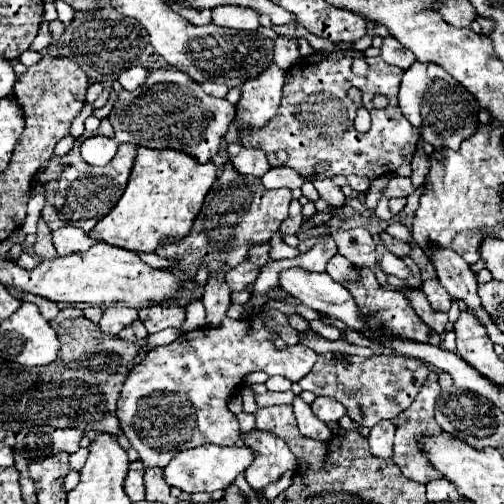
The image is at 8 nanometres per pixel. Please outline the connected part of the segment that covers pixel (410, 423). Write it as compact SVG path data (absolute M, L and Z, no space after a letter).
M432 371L424 383L424 387L420 389L418 397L414 399L414 403L404 411L400 413L400 417L396 419L396 437L394 437L394 463L400 467L400 471L416 481L416 483L428 483L432 479L440 479L442 475L428 463L428 457L426 453L420 449L418 441L416 441L416 435L418 433L432 433L432 435L438 435L442 429L440 425L434 421L434 405L436 405L436 399L440 395L440 385L438 385L438 375Z

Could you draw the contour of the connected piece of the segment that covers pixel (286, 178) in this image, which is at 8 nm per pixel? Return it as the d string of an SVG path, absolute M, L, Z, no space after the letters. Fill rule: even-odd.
M274 167L262 177L262 185L268 189L280 189L280 187L296 189L296 187L302 187L304 181L306 179L290 167Z

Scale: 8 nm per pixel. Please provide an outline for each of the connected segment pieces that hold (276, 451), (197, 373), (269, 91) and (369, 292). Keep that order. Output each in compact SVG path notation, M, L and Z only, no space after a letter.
M252 429L240 437L254 451L254 461L244 471L246 481L254 491L276 483L284 471L296 469L296 457L280 437L260 429Z
M276 309L256 313L250 317L250 321L236 321L226 317L220 327L182 333L180 339L176 339L174 343L152 349L134 367L134 371L128 373L126 383L122 385L122 391L118 397L116 415L120 419L120 429L130 439L132 447L140 453L144 467L166 467L180 451L200 447L200 445L232 447L238 441L240 425L236 415L226 407L226 401L242 385L248 373L264 371L270 377L282 375L294 383L298 383L304 375L310 373L310 369L314 367L317 360L316 352L300 343L289 346L283 351L275 349L276 335L264 325L268 317L272 317L278 323L288 323L286 315Z
M272 63L268 71L262 71L256 79L242 85L242 97L236 105L236 127L262 127L280 107L284 85L284 71Z
M356 267L356 269L358 269L358 281L356 283L344 283L344 285L350 291L350 295L354 297L360 311L364 311L364 319L372 319L372 323L380 323L380 327L384 327L384 331L388 331L392 335L400 335L400 339L412 339L412 341L430 343L430 345L442 343L442 337L436 335L428 325L424 325L418 319L416 311L412 311L412 305L406 301L406 295L400 295L400 291L384 289L378 283L376 273L372 269L366 269L366 267Z

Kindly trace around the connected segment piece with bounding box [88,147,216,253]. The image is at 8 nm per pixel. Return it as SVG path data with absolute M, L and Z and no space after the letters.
M138 147L134 169L128 187L116 207L88 231L88 237L104 241L114 247L154 253L158 245L176 243L190 235L192 223L200 213L204 197L216 181L216 167L212 163L200 165L196 159L174 149L146 149Z

